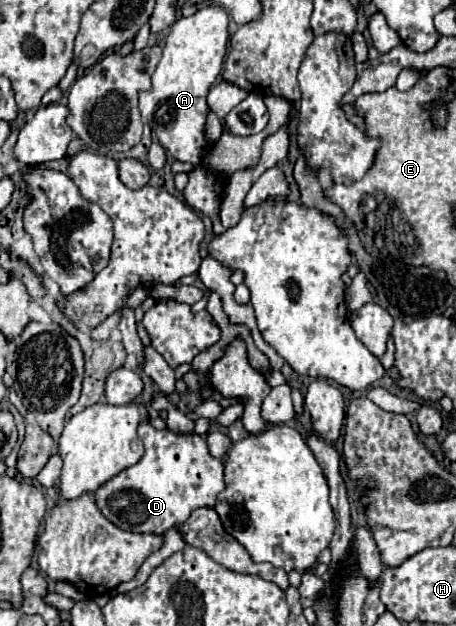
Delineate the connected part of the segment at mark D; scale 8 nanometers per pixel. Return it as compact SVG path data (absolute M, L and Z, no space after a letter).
M142 422L138 426L138 438L144 444L142 460L122 470L118 476L114 476L104 486L100 486L94 494L96 506L114 526L130 532L142 532L142 534L164 534L172 526L186 522L192 510L216 504L216 496L224 490L224 464L222 460L216 460L210 456L206 440L202 436L174 434L168 428L154 430L148 422Z

